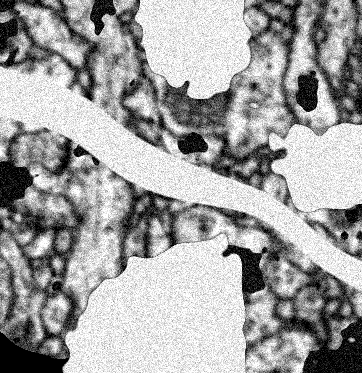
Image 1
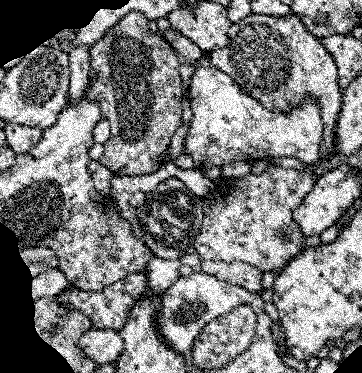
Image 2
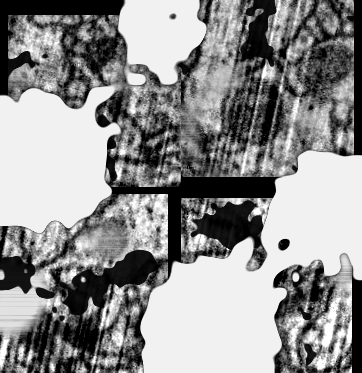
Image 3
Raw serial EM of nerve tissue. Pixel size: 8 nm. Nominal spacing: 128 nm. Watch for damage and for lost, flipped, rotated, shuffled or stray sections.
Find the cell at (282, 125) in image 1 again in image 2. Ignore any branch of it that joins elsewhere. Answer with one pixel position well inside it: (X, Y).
(227, 126)

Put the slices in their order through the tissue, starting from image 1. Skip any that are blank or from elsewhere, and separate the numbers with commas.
1, 3, 2

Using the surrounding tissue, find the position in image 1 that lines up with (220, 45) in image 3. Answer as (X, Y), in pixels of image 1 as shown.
(102, 64)

